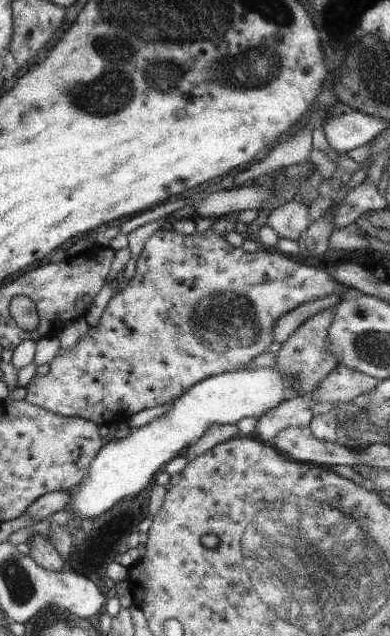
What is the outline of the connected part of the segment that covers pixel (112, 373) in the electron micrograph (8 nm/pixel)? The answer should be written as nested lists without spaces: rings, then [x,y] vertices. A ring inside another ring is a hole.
[[[209,229],[204,233],[193,233],[193,235],[181,235],[174,230],[157,230],[153,233],[141,254],[137,259],[135,275],[127,281],[127,285],[121,291],[114,291],[113,297],[109,299],[105,307],[99,323],[95,326],[89,326],[86,334],[81,335],[79,343],[73,349],[60,351],[55,355],[55,359],[51,361],[51,368],[45,375],[33,376],[30,382],[24,387],[26,391],[25,401],[34,404],[37,407],[46,408],[55,412],[57,415],[75,416],[83,419],[91,420],[98,424],[108,427],[111,424],[119,424],[127,422],[129,418],[137,411],[143,409],[151,409],[157,405],[163,405],[174,401],[174,398],[189,390],[191,386],[202,382],[204,379],[214,375],[227,373],[241,368],[242,365],[249,364],[256,357],[265,352],[267,347],[274,343],[275,325],[282,315],[294,310],[302,303],[325,297],[329,294],[344,295],[349,291],[345,285],[335,283],[327,273],[321,269],[315,269],[315,266],[299,265],[295,261],[285,259],[283,255],[273,255],[273,253],[261,253],[261,249],[255,253],[247,253],[242,247],[233,247],[225,241],[225,237],[217,235],[214,230]]]

